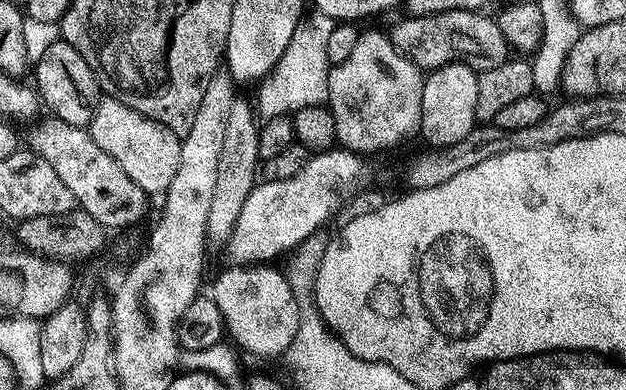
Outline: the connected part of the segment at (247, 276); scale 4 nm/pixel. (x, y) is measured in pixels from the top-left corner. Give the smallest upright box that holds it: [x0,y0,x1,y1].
[209,263,301,357]

